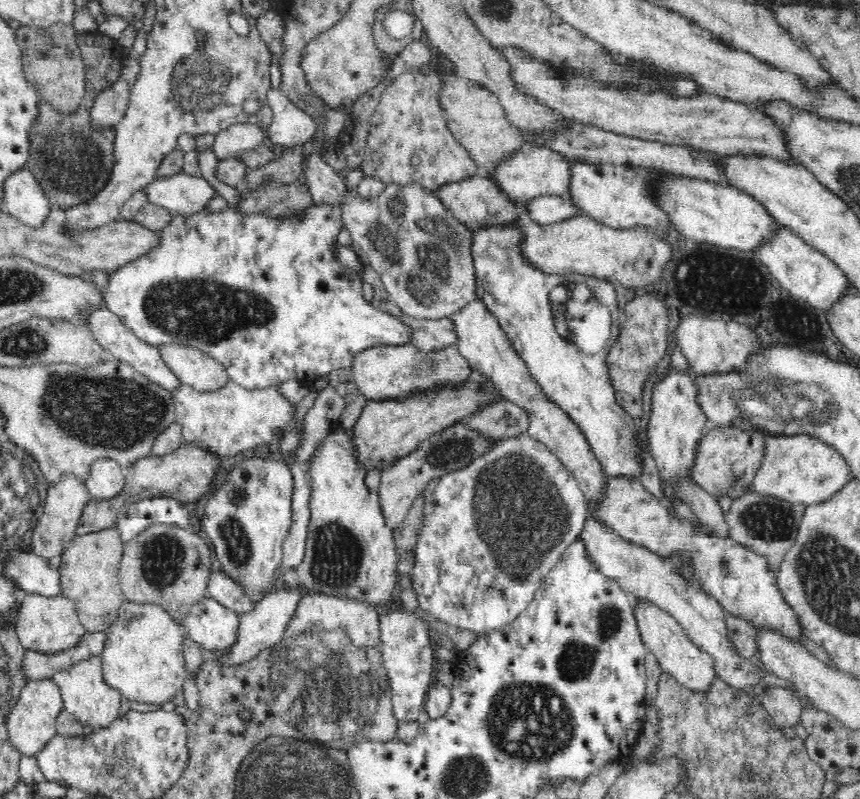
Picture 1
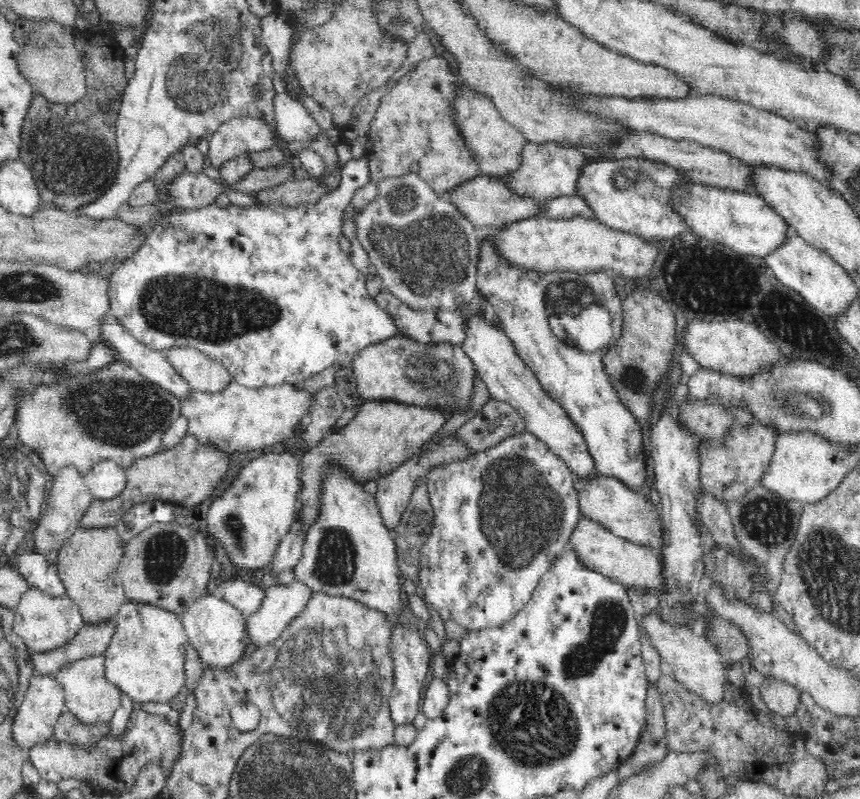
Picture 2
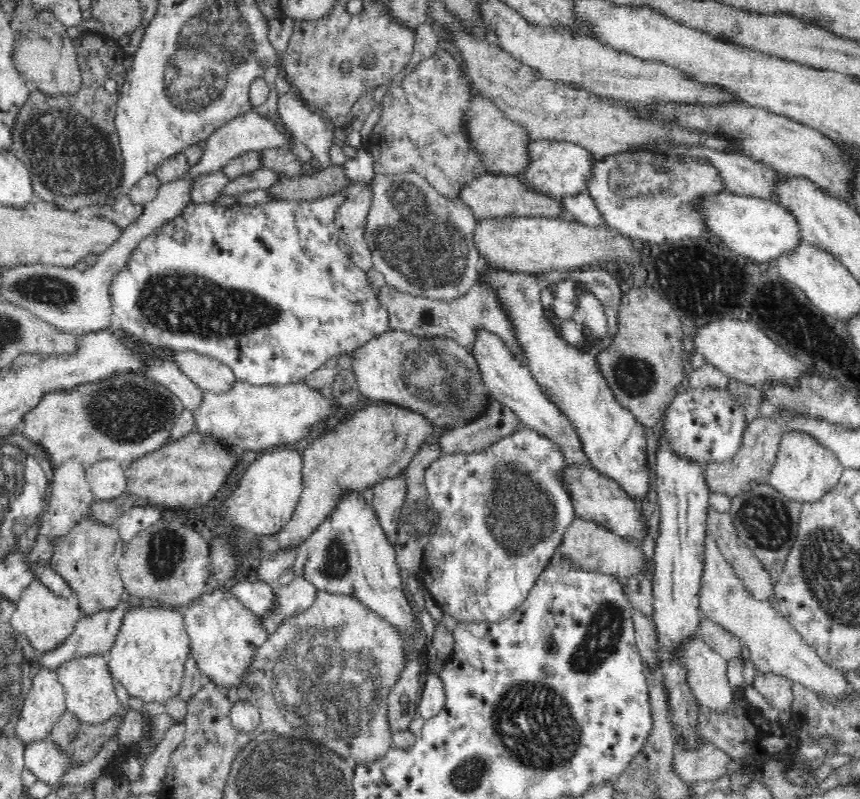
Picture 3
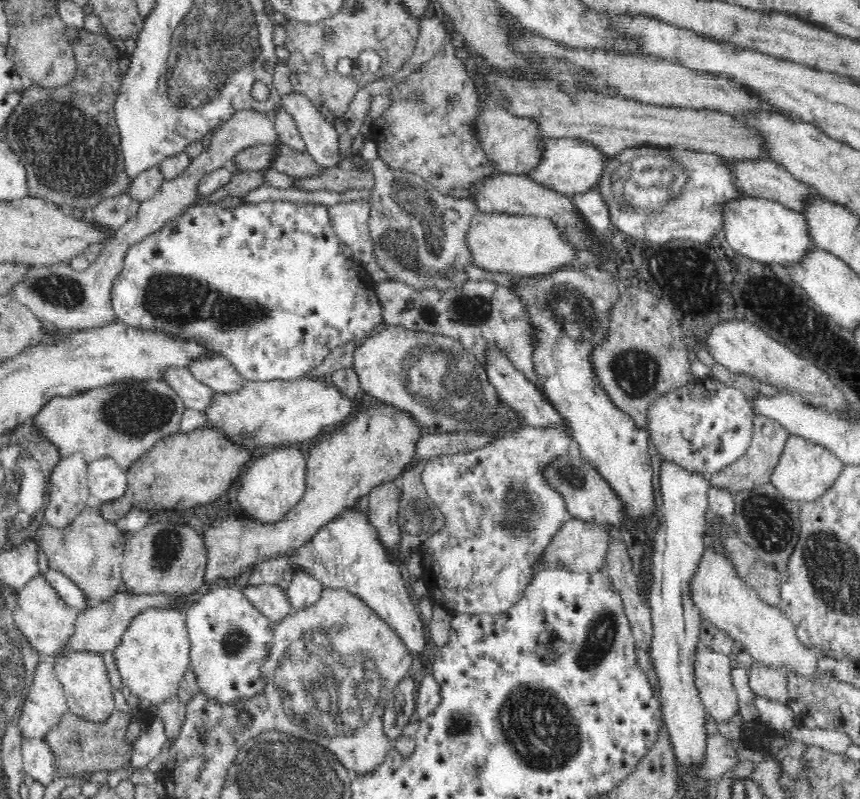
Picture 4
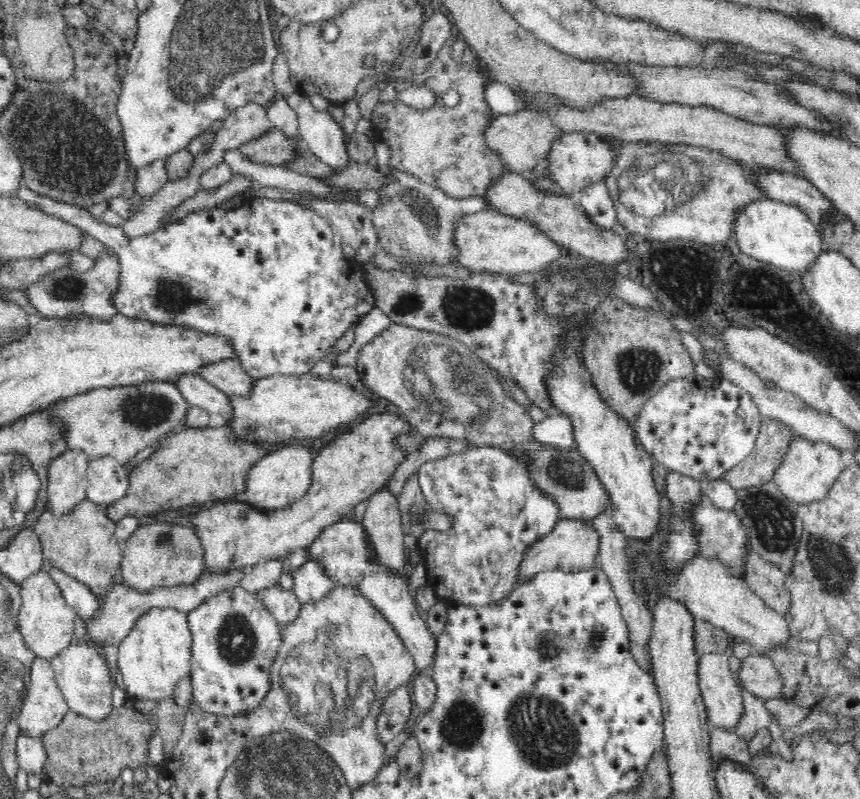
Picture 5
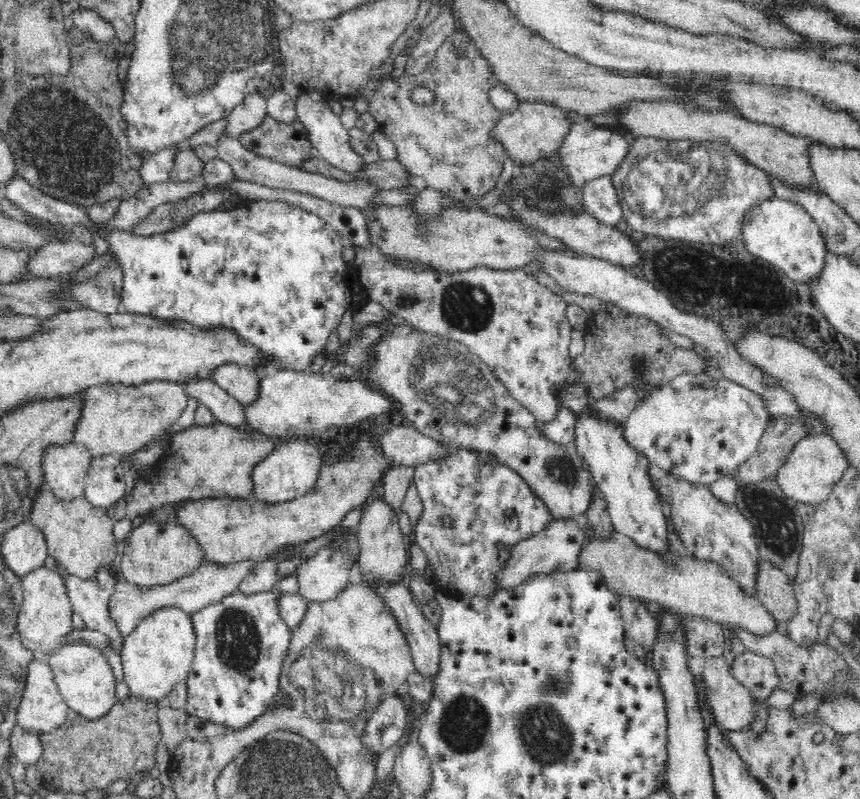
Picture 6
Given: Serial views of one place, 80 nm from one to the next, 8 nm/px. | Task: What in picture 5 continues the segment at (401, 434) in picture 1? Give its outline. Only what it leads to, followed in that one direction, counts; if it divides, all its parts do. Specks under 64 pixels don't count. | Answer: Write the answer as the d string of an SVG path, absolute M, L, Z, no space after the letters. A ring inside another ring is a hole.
M396 410L372 414L364 417L350 432L338 435L336 439L316 454L312 464L312 484L306 495L284 508L260 509L242 499L213 501L188 514L195 535L200 539L205 558L205 568L214 573L222 573L231 568L244 567L269 560L282 560L296 549L305 549L322 534L326 527L338 524L353 513L355 506L365 502L385 487L387 480L393 475L396 467L406 459L405 452L397 449L393 438L401 432L409 431L410 424Z

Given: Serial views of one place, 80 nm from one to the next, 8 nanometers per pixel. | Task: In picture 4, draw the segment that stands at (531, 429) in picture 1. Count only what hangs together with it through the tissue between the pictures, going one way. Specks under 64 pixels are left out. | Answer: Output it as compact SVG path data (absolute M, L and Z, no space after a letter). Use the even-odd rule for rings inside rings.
M493 351L485 357L484 362L486 362L486 374L490 377L490 383L498 387L502 402L517 409L518 413L526 419L527 425L541 427L565 420L550 401L543 399L538 387L530 384L504 355Z

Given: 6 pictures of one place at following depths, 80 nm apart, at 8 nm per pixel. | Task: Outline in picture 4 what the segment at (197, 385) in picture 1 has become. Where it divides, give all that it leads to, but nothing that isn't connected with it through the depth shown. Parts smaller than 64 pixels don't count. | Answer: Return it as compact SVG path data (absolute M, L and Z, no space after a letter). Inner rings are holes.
M208 356L196 360L188 368L192 375L217 393L238 392L248 380L238 372L234 363L222 356Z

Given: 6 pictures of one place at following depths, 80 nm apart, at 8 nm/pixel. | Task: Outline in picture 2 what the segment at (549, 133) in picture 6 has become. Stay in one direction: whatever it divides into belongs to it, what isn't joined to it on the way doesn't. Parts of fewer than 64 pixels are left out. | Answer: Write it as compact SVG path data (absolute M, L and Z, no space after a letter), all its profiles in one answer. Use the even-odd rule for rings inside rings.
M462 82L458 98L454 100L454 111L458 129L478 161L482 174L504 179L506 174L516 172L520 168L522 150L528 140L519 128L505 121L490 98L474 92Z

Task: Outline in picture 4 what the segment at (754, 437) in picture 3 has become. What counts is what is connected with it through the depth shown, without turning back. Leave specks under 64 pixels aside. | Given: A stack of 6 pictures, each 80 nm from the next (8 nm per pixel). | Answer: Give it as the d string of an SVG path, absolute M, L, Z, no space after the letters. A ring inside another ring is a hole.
M762 416L755 417L753 427L754 432L752 432L752 442L750 442L748 452L732 465L726 466L717 475L712 475L709 482L719 488L726 488L734 494L771 483L772 472L778 466L780 456L784 452L786 442L791 434L778 421Z

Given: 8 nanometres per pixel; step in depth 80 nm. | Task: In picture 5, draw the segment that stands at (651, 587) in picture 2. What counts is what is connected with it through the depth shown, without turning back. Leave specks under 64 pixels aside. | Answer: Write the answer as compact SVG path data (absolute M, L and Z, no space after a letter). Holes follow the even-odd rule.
M560 519L550 532L532 541L523 551L515 570L517 580L527 581L542 571L558 570L576 572L598 567L598 535L588 522L580 519Z

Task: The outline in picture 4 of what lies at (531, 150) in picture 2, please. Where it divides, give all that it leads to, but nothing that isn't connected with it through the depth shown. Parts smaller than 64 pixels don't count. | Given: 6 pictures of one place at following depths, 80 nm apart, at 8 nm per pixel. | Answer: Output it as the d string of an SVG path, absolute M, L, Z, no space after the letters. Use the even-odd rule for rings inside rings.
M545 137L545 151L542 152L541 163L536 168L532 168L528 176L544 187L573 197L588 190L591 186L598 185L598 180L604 174L604 168L606 168L610 158L612 157L602 151L598 145L582 138Z

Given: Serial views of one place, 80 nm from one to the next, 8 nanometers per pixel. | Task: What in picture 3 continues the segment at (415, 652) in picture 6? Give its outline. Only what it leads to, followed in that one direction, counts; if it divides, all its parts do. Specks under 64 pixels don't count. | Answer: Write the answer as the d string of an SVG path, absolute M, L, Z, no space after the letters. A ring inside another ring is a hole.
M346 494L340 504L317 530L295 549L293 571L306 577L318 590L346 593L379 614L408 640L418 638L418 622L414 610L404 595L400 567L394 547L379 526L371 505L360 494Z

